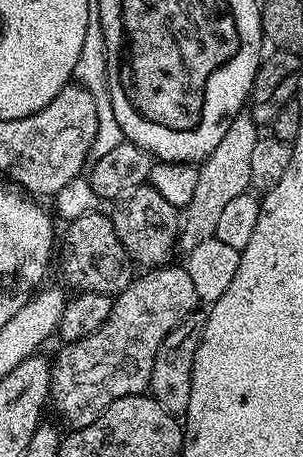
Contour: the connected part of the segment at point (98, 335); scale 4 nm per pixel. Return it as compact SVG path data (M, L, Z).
M168 264L162 268L151 268L143 275L132 277L129 288L114 295L109 312L109 320L93 332L93 336L85 336L76 342L66 343L56 358L51 362L50 405L68 422L68 427L78 428L93 424L113 400L121 400L121 396L142 394L150 387L153 376L153 360L157 360L157 348L161 348L161 340L169 336L169 332L183 318L196 313L200 305L197 291L193 289L193 279L182 265Z

